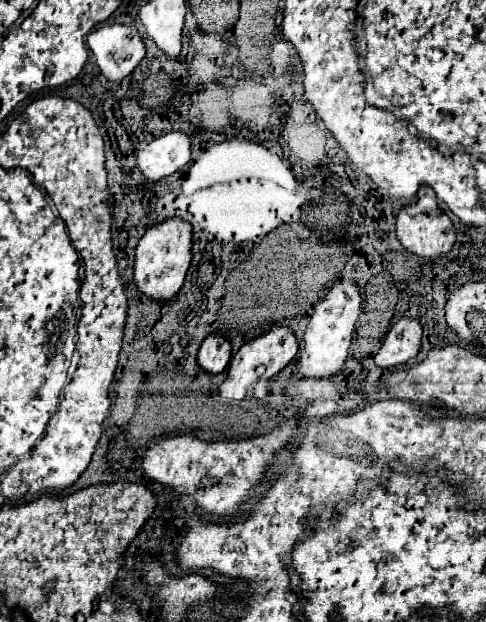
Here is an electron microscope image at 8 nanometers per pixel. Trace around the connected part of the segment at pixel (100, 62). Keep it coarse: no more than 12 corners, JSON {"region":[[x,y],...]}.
{"region":[[134,25],[88,35],[96,65],[110,81],[128,77],[146,55]]}

